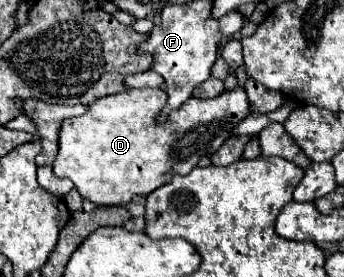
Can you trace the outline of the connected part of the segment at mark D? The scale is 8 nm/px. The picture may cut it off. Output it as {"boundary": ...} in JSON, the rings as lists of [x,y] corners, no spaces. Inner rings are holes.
{"boundary":[[[161,88],[127,90],[121,94],[103,96],[87,106],[83,116],[63,120],[59,128],[59,152],[53,160],[53,174],[57,178],[69,178],[83,198],[95,202],[97,206],[119,206],[127,204],[135,196],[147,196],[163,184],[169,184],[173,176],[189,174],[201,156],[211,156],[219,146],[231,138],[233,126],[249,116],[249,102],[243,88],[219,94],[213,100],[189,98],[179,110],[167,116],[165,124],[155,124],[161,108],[165,106],[165,92]]]}

